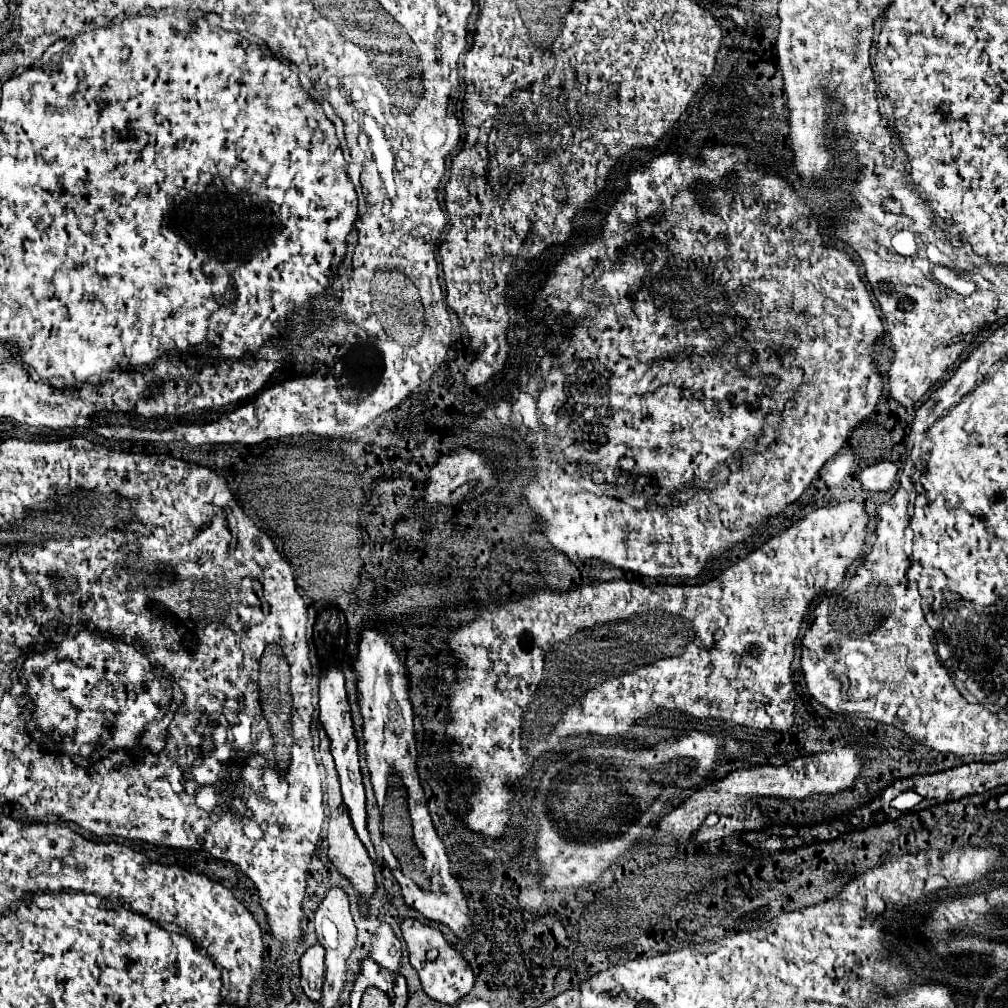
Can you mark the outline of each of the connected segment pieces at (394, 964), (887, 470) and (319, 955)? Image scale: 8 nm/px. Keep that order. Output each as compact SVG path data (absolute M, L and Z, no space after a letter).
M381 924L373 934L373 950L371 958L391 974L399 974L401 960L401 942L389 928L389 924Z
M879 462L861 472L862 487L871 492L885 492L893 488L897 466L892 462Z
M321 944L311 946L301 956L301 986L309 1000L321 1000L321 986L325 978L325 950Z

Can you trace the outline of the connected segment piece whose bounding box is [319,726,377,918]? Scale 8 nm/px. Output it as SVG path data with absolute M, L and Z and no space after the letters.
M319 726L319 754L321 754L321 762L325 766L325 772L327 772L327 806L329 806L329 836L327 836L327 842L329 842L329 850L327 850L327 856L331 860L331 864L337 868L337 872L341 876L345 876L351 886L355 888L355 892L359 894L359 912L363 918L367 918L371 914L369 910L369 902L371 902L371 896L375 892L375 868L373 868L373 862L369 860L367 856L367 850L365 846L361 844L361 840L357 838L353 826L351 826L351 818L347 814L347 806L341 798L341 790L339 790L339 782L337 782L337 770L335 770L335 764L333 764L333 756L331 756L331 750L329 750L329 736L325 734L325 730Z

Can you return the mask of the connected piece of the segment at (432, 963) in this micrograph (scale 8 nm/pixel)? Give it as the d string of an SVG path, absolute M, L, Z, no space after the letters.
M405 920L401 924L401 932L403 938L407 942L407 950L409 950L409 958L413 968L417 970L419 978L421 978L421 986L425 990L425 994L441 1004L453 1006L455 1002L459 1002L463 996L467 996L473 988L473 972L469 968L469 964L463 960L463 956L443 938L443 934L439 930L435 930L433 926L427 926L419 920Z

